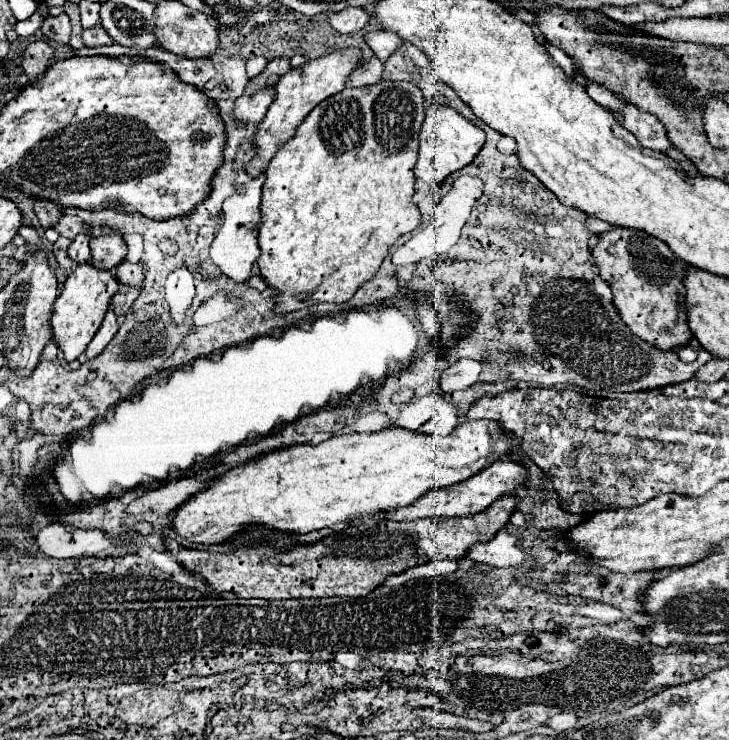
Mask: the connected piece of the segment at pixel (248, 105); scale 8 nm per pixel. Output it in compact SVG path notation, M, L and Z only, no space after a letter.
M262 88L254 94L244 92L234 106L234 116L242 122L260 122L266 116L266 110L276 100L276 88Z

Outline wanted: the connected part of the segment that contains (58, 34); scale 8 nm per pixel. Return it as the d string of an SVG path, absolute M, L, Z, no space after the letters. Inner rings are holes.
M66 14L46 16L40 30L42 30L42 34L48 40L52 40L56 44L68 44L68 38L70 38L70 20L68 20Z

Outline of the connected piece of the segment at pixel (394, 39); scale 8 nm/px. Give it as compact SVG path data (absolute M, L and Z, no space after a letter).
M376 30L376 32L368 32L364 36L366 44L372 48L372 52L376 54L378 60L386 62L402 44L404 40L400 40L396 34L388 32L388 30Z

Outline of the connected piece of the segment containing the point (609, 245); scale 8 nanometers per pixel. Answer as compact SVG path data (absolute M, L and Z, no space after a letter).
M612 226L608 232L598 234L598 244L592 248L592 258L594 264L598 266L598 274L610 284L612 294L614 294L614 306L618 308L624 324L640 336L642 340L656 344L656 348L680 348L686 344L692 336L686 320L686 310L684 310L684 268L680 262L676 262L674 252L658 238L648 236L642 230L632 230L632 228L618 228Z

